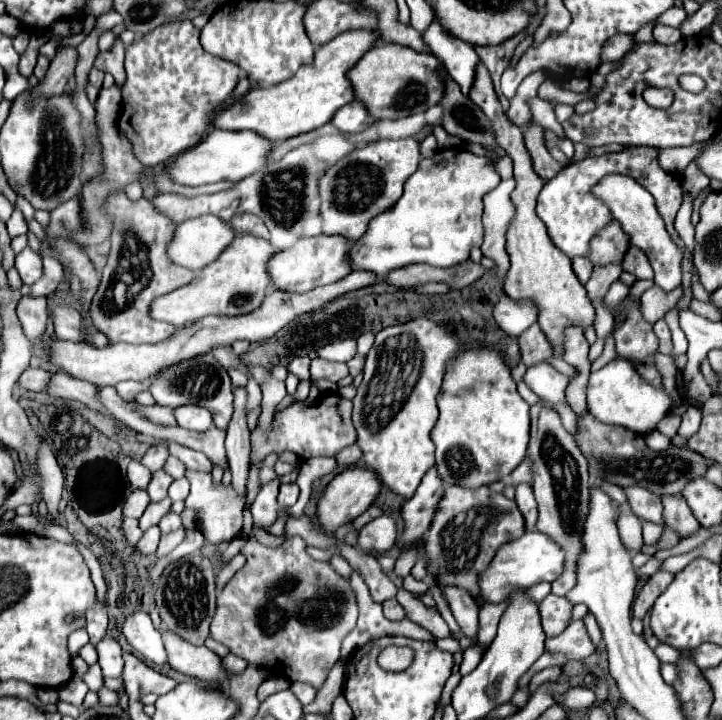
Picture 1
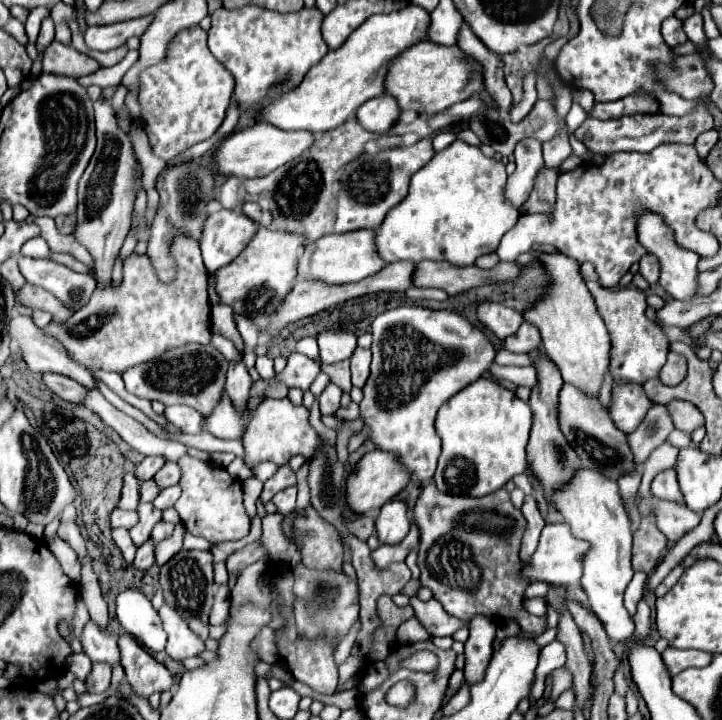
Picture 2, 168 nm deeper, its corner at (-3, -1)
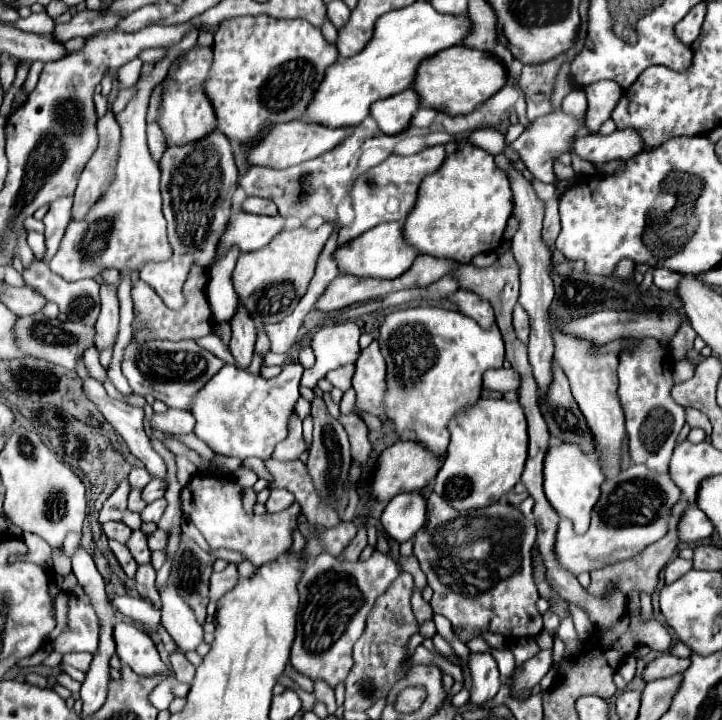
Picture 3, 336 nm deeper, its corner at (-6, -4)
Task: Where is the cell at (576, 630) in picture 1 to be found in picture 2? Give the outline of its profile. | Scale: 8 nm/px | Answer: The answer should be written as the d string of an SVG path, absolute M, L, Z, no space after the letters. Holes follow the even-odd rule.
M558 640L550 642L548 646L542 648L540 652L540 662L535 672L535 682L531 688L531 695L535 699L543 697L545 689L545 679L552 670L562 668L566 664L566 652L564 652L564 644L560 644Z

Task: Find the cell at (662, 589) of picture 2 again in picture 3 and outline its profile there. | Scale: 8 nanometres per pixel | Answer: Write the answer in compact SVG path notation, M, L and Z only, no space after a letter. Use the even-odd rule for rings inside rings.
M681 557L673 559L673 561L667 565L667 569L665 569L665 583L677 581L677 579L683 577L687 571L691 571L691 567L693 567L691 561L685 561L685 559L681 559Z

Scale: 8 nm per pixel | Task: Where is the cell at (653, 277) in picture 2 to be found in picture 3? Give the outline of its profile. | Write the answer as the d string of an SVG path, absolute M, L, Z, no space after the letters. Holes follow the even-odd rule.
M655 269L655 285L663 291L671 291L671 289L677 289L679 281L683 279L681 273L675 273L675 271L669 271L669 269Z

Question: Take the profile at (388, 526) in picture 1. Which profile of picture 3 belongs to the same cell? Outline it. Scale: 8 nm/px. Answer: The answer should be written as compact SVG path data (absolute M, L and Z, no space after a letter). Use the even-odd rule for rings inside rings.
M419 491L395 495L381 515L385 533L399 543L413 539L419 527L423 527L425 519L427 519L427 499Z

